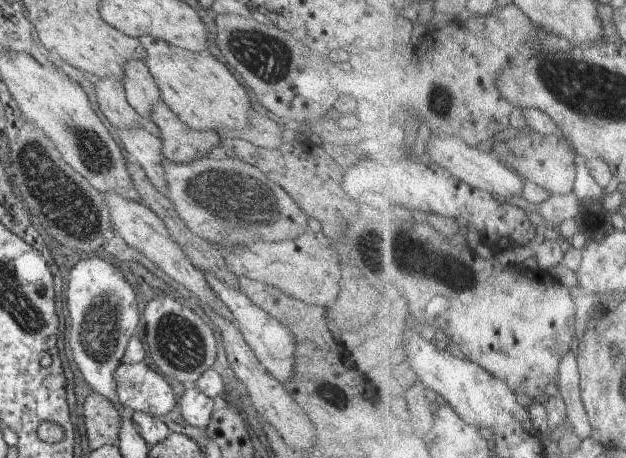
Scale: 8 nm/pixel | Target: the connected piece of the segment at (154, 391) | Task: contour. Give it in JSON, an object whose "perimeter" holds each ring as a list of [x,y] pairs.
{"perimeter":[[[146,362],[121,363],[114,374],[116,394],[122,407],[163,418],[175,406],[175,394],[168,380]]]}

